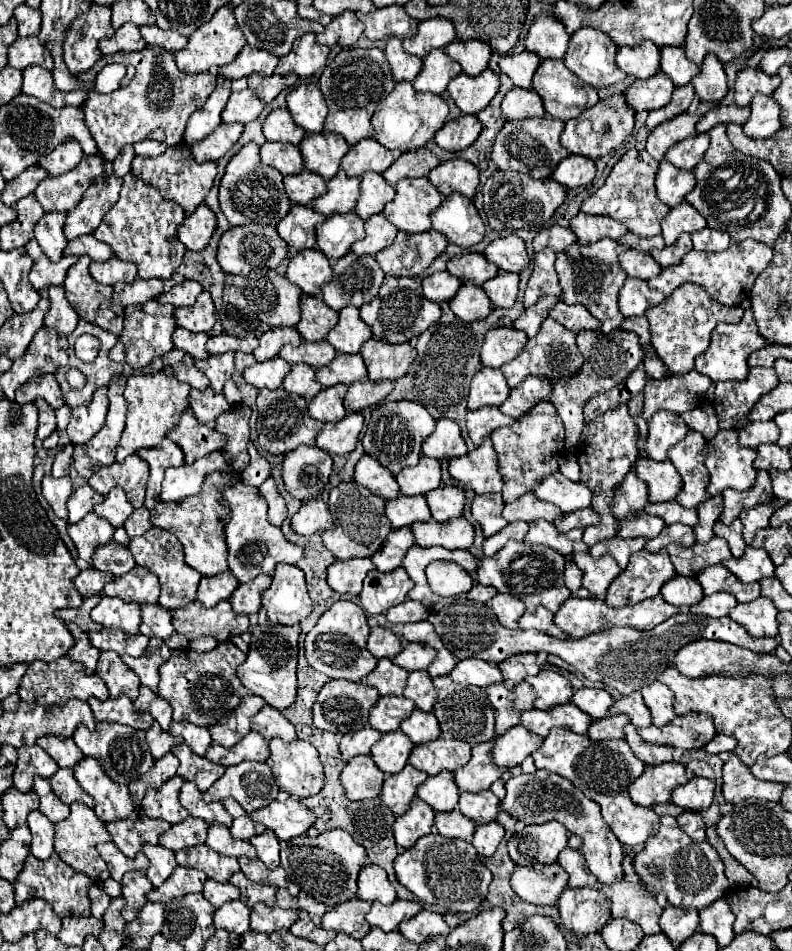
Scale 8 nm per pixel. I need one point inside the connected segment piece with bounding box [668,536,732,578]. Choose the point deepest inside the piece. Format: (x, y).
(688, 562)

